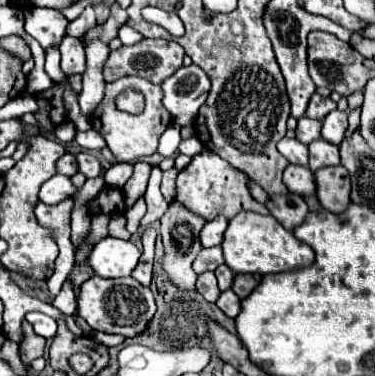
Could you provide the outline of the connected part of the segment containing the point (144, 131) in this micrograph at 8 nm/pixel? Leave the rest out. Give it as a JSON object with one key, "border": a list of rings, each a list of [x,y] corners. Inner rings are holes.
{"border":[[[120,77],[112,83],[106,83],[106,93],[102,99],[102,105],[98,107],[98,113],[92,115],[92,125],[94,129],[98,129],[106,141],[106,147],[112,151],[112,155],[118,161],[136,161],[142,159],[146,155],[156,153],[158,149],[158,139],[164,133],[164,129],[170,125],[170,113],[166,113],[166,109],[162,107],[162,91],[158,85],[140,79],[140,77]],[[124,89],[138,89],[144,99],[146,99],[146,113],[140,115],[130,115],[130,113],[122,113],[114,103],[116,97],[124,91]],[[152,89],[152,99],[150,99],[150,91]]]}

